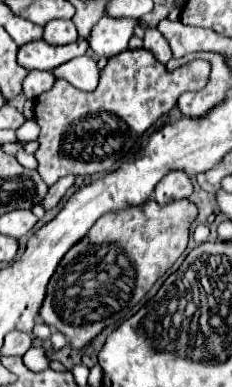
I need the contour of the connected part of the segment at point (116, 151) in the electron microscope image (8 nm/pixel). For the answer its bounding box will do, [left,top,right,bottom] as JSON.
[34,49,210,185]

